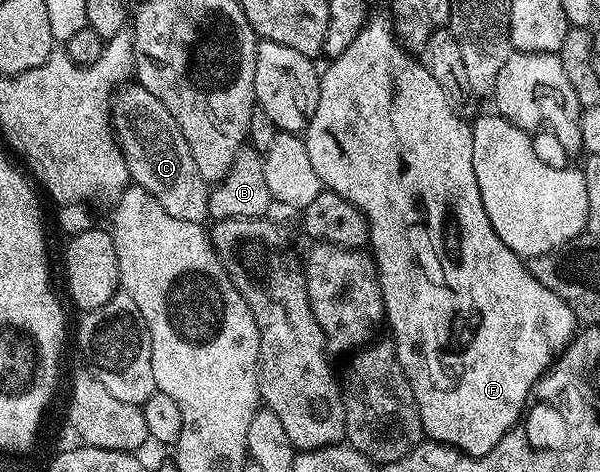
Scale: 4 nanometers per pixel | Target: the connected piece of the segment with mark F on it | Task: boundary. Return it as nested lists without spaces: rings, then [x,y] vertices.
[[[370,18],[355,41],[351,41],[351,45],[347,45],[347,49],[343,49],[343,53],[330,62],[333,64],[326,71],[324,68],[319,101],[311,121],[305,126],[303,138],[307,145],[307,157],[311,157],[311,166],[320,177],[322,188],[335,191],[354,203],[369,222],[368,246],[373,262],[377,264],[377,280],[381,286],[387,327],[389,323],[393,330],[391,342],[397,348],[399,365],[409,378],[411,393],[419,409],[422,432],[430,440],[447,443],[465,455],[479,456],[491,452],[501,437],[518,426],[538,379],[553,366],[555,357],[560,356],[577,335],[579,320],[571,305],[543,286],[529,271],[526,260],[509,249],[499,239],[499,233],[491,229],[491,221],[487,221],[487,209],[483,209],[483,197],[479,197],[475,165],[471,161],[472,126],[461,120],[464,119],[462,112],[453,106],[447,93],[439,89],[439,81],[431,77],[428,66],[424,62],[416,63],[408,54],[412,55],[397,38],[388,18]]]

